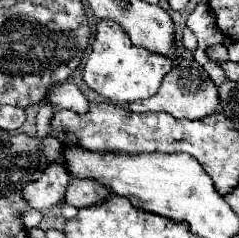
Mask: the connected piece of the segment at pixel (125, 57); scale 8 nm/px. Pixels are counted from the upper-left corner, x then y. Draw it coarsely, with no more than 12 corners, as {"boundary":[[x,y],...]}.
{"boundary":[[98,23],[84,81],[110,101],[154,95],[168,57]]}

